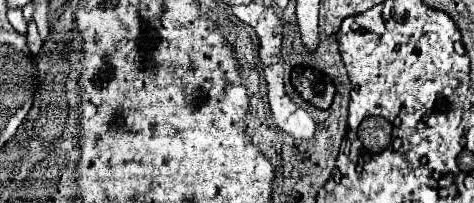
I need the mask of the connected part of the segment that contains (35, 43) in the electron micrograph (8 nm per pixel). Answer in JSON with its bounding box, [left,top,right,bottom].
[27,21,41,57]

